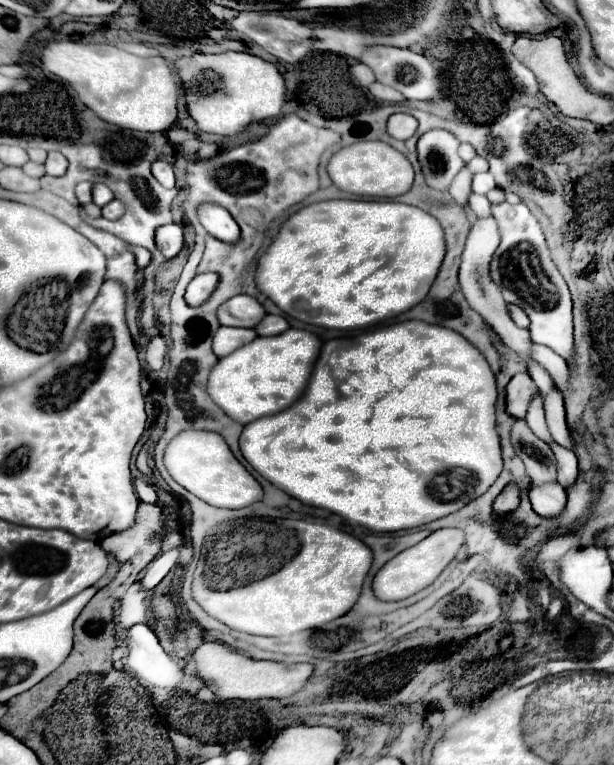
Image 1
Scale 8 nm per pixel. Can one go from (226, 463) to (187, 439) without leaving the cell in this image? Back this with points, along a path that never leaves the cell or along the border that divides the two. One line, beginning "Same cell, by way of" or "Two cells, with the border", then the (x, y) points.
Same cell, by way of (207, 453)

